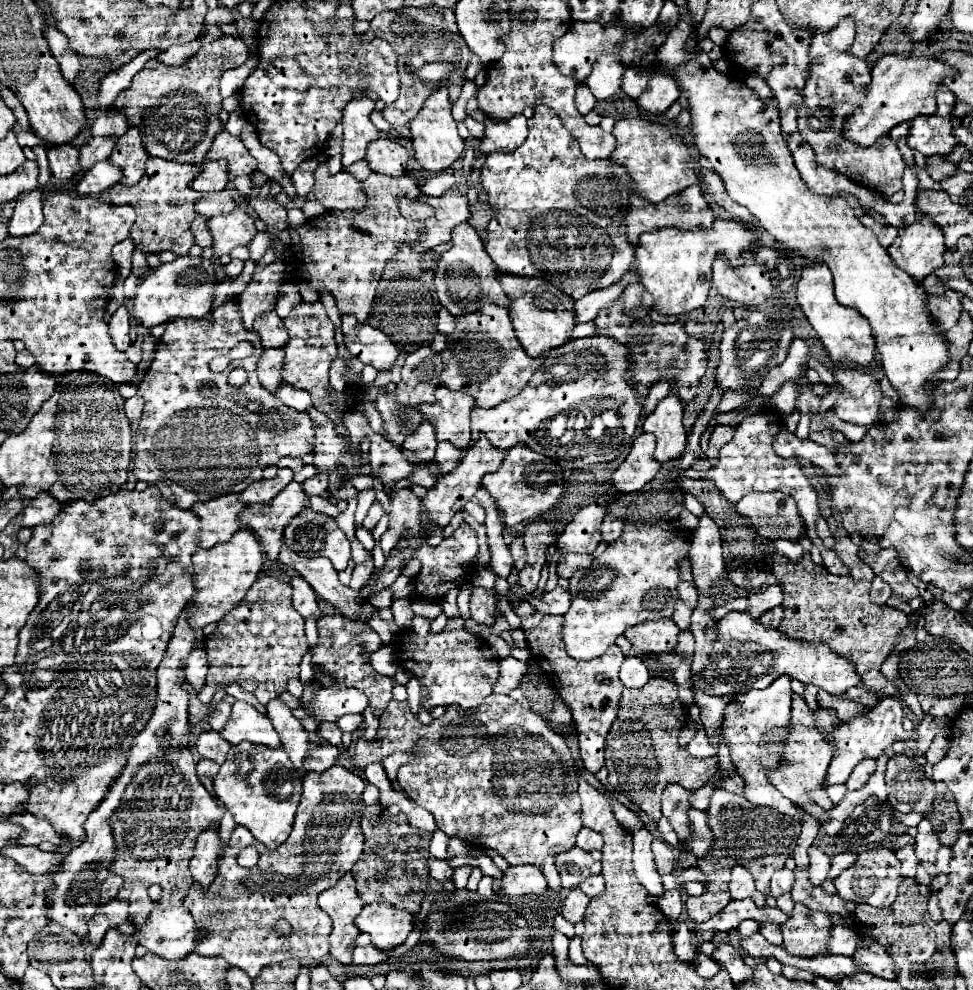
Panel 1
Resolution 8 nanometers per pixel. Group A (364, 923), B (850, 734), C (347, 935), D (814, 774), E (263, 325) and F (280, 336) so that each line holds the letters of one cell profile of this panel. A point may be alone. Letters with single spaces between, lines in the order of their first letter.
A
B
C
D
E F

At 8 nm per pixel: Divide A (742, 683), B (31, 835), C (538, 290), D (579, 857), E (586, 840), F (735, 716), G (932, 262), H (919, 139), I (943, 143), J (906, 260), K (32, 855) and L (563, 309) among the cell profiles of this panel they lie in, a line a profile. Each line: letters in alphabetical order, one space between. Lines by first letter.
A
B
C L
D
E
F
G J
H I
K

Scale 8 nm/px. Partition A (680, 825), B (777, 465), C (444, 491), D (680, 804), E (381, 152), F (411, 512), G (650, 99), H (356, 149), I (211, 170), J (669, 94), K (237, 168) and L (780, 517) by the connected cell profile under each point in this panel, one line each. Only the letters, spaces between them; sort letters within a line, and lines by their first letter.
A D
B
C
E
F
G J
H
I
K
L

